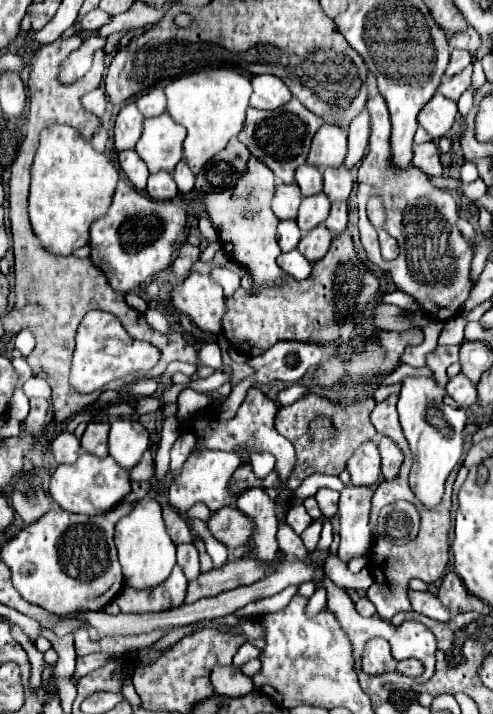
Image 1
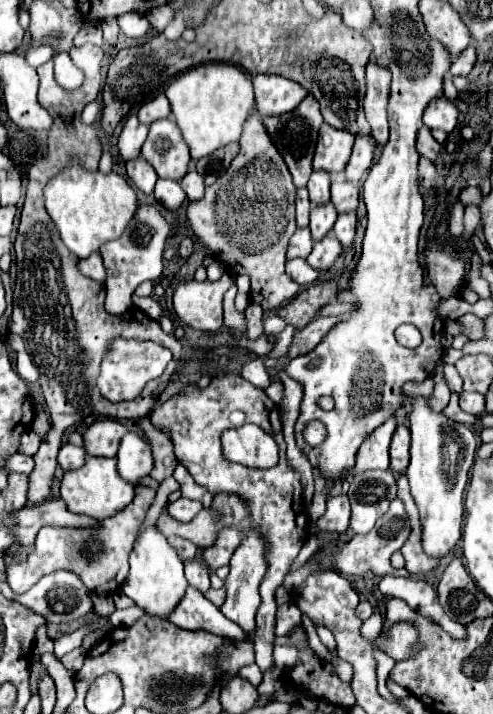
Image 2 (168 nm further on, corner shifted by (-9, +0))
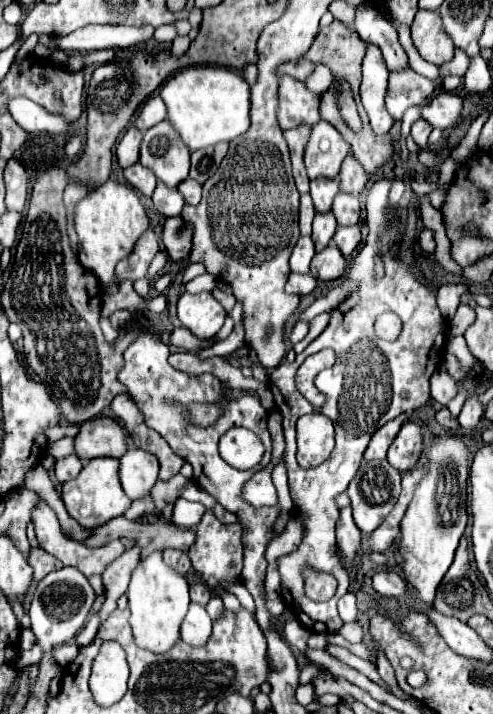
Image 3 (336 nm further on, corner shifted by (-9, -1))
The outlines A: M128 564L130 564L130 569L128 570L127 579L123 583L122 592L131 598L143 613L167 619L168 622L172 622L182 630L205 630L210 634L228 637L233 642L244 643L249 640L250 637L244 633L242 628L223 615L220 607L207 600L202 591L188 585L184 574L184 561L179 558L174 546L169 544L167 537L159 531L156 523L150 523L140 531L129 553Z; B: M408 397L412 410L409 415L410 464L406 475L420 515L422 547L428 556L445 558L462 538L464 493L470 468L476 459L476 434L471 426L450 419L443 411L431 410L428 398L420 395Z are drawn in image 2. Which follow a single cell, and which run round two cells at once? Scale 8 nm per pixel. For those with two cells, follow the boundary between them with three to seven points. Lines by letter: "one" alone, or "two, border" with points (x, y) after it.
A: two, border (188, 585), (178, 602), (166, 618)
B: one

